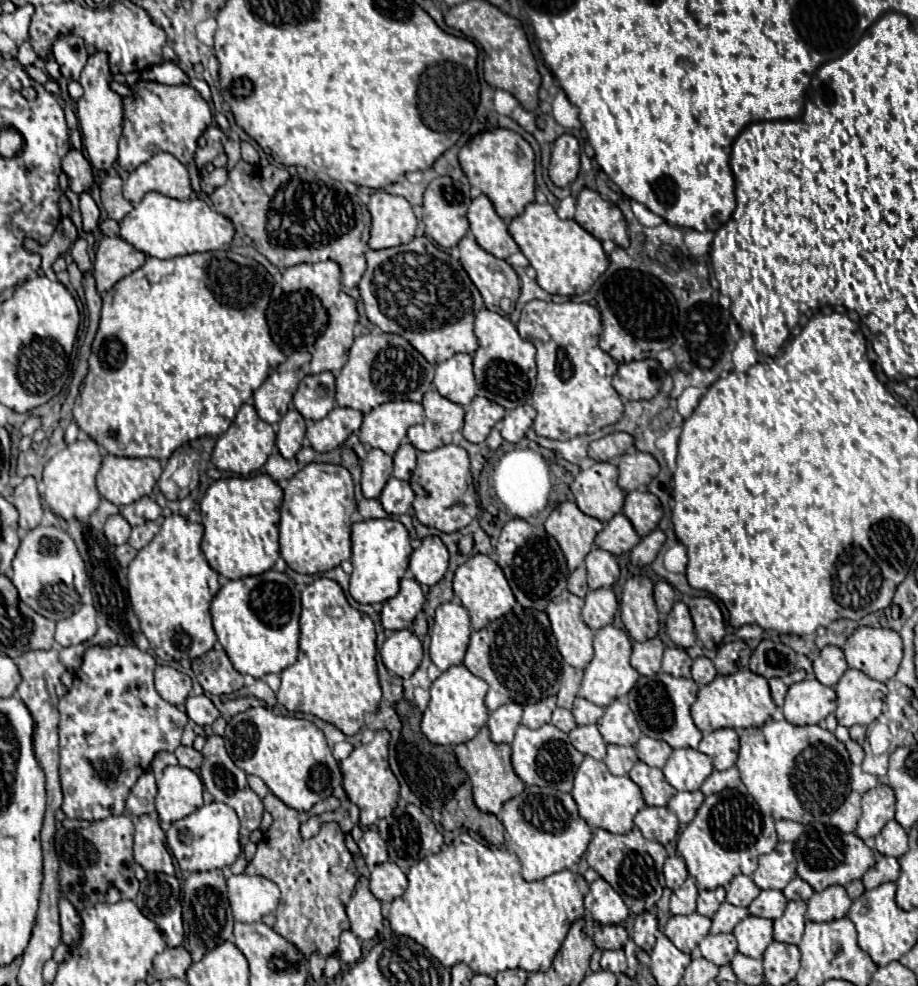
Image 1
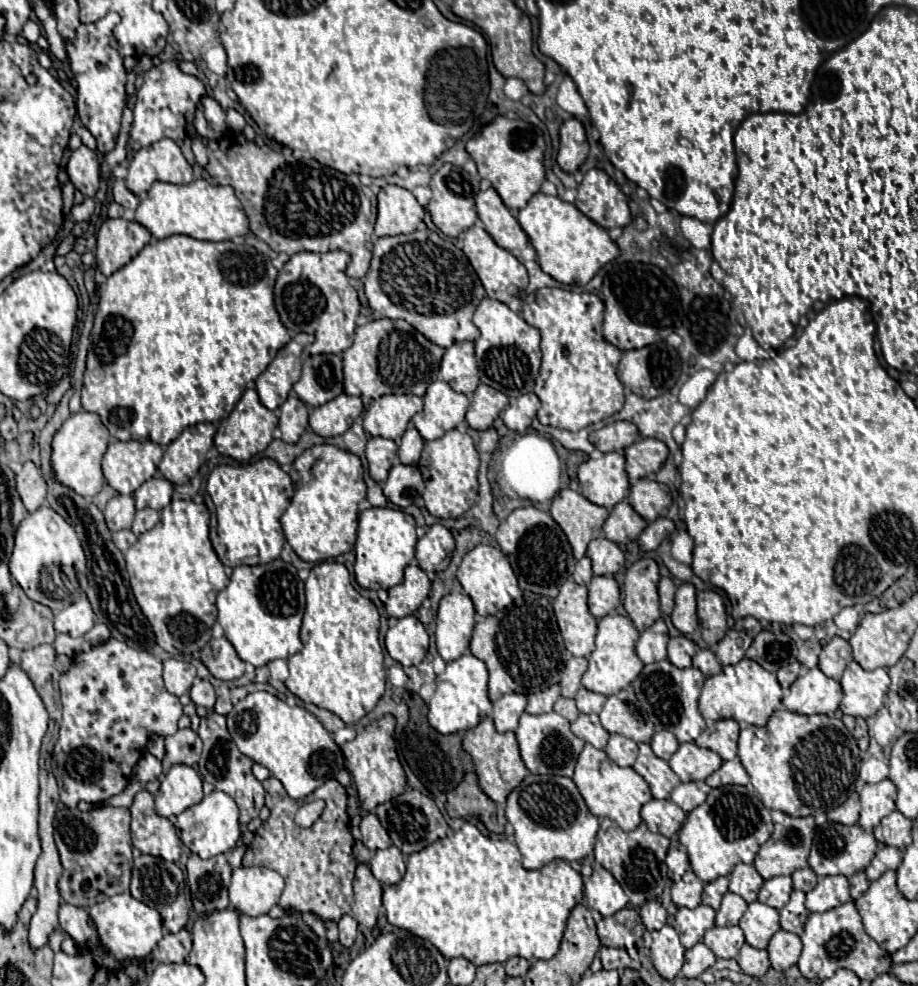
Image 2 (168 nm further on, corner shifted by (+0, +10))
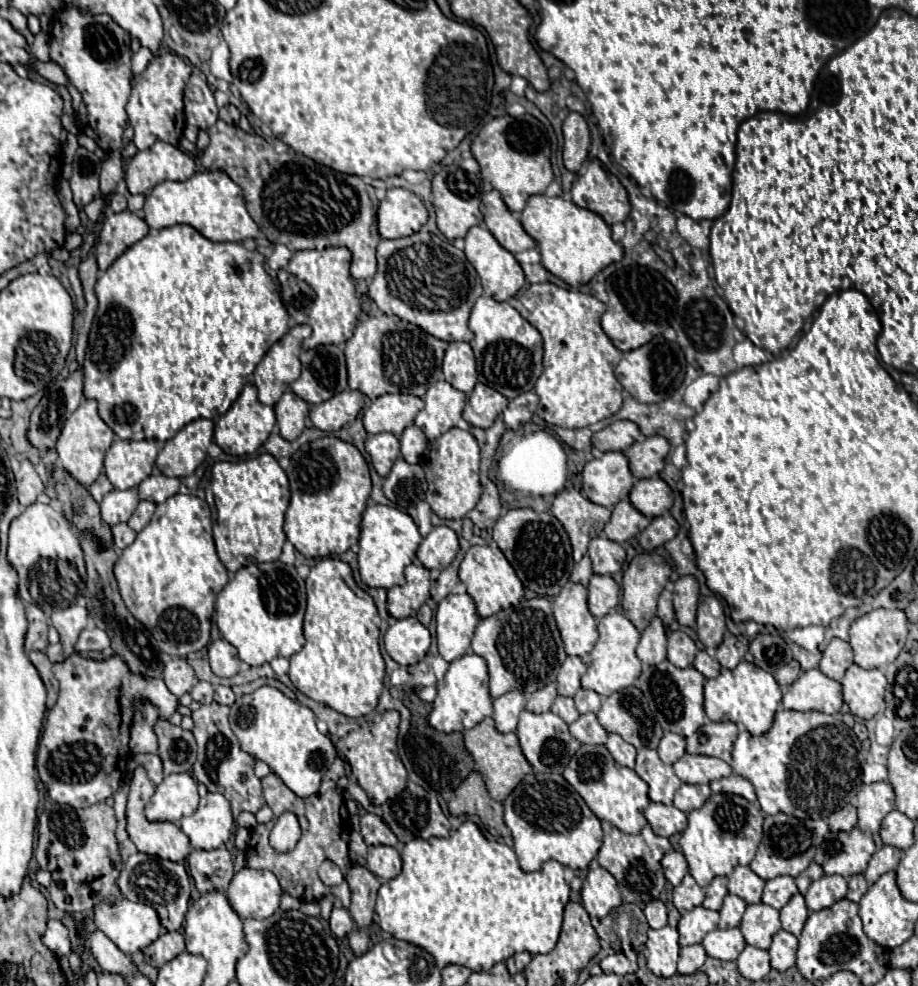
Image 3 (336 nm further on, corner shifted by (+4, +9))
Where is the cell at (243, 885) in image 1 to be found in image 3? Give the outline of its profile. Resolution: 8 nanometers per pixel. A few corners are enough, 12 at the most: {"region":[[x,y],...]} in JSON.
{"region":[[244,867],[226,891],[242,917],[268,919],[282,887],[272,871]]}

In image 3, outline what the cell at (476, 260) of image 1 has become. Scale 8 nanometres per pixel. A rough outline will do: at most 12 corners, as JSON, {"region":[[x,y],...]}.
{"region":[[486,227],[466,235],[466,259],[484,293],[512,299],[526,283],[520,263]]}

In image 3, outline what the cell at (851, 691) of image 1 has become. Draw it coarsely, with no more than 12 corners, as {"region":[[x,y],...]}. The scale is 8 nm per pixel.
{"region":[[850,665],[844,703],[860,719],[884,705],[886,677],[880,669]]}

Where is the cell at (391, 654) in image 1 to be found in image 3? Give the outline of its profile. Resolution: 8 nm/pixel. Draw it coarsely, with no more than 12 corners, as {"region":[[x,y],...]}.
{"region":[[416,617],[398,619],[384,635],[400,665],[424,659],[430,631]]}

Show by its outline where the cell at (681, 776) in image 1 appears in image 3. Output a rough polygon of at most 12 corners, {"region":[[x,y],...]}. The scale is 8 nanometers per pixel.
{"region":[[686,753],[674,765],[684,783],[710,783],[732,775],[716,757]]}

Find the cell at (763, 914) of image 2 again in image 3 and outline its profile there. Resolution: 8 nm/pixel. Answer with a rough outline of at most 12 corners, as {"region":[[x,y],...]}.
{"region":[[748,905],[740,931],[748,945],[768,949],[782,929],[780,913]]}

